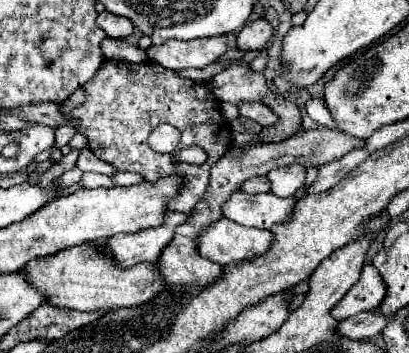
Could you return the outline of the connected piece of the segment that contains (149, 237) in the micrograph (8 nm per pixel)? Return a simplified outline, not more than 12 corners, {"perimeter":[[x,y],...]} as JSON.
{"perimeter":[[187,215],[101,245],[119,267],[155,263]]}

